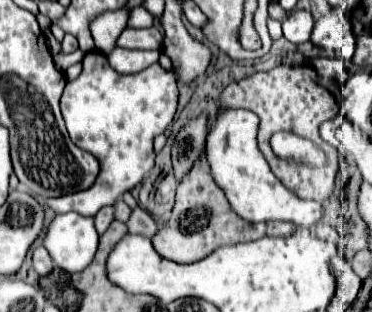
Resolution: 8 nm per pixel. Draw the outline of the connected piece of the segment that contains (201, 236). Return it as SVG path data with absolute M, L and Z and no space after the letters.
M205 154L201 162L195 164L195 168L183 178L183 182L177 186L175 206L171 210L171 218L157 230L157 234L151 238L151 244L161 254L161 258L167 258L171 262L189 264L205 258L213 250L227 246L227 244L239 244L239 242L253 242L265 236L285 236L283 230L275 228L277 222L263 222L263 224L249 224L241 220L231 208L223 194L223 190L213 182L207 170Z

